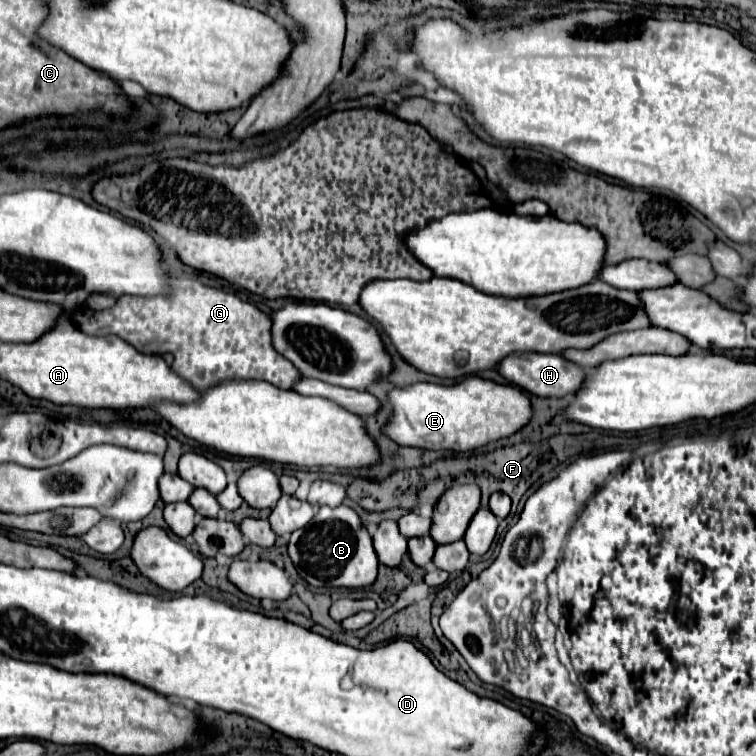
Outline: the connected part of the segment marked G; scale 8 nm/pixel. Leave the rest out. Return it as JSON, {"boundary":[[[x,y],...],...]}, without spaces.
{"boundary":[[[169,279],[171,295],[169,297],[129,297],[123,295],[111,309],[95,311],[91,319],[79,319],[79,313],[73,315],[75,325],[87,335],[117,335],[131,343],[137,351],[145,355],[161,355],[173,353],[177,375],[191,381],[195,389],[209,389],[209,385],[217,385],[217,381],[227,379],[245,379],[245,381],[269,381],[279,389],[293,389],[293,381],[303,377],[297,367],[281,357],[271,347],[271,319],[261,313],[255,305],[241,301],[239,297],[225,293],[221,289],[213,289],[201,285],[193,279]]]}

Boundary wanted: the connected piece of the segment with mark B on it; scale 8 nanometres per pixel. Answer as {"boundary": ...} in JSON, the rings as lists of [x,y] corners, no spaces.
{"boundary":[[[339,505],[335,509],[321,507],[309,525],[305,525],[303,529],[297,529],[289,541],[289,557],[299,577],[313,587],[367,587],[375,581],[377,567],[379,567],[369,531],[363,527],[359,515],[345,505]]]}

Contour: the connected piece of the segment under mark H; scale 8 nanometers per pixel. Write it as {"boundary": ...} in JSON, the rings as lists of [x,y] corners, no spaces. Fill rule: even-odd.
{"boundary":[[[513,353],[499,363],[499,373],[521,387],[523,391],[539,397],[567,397],[581,389],[581,381],[585,381],[585,371],[571,361],[565,361],[561,355],[543,355],[543,353]]]}

